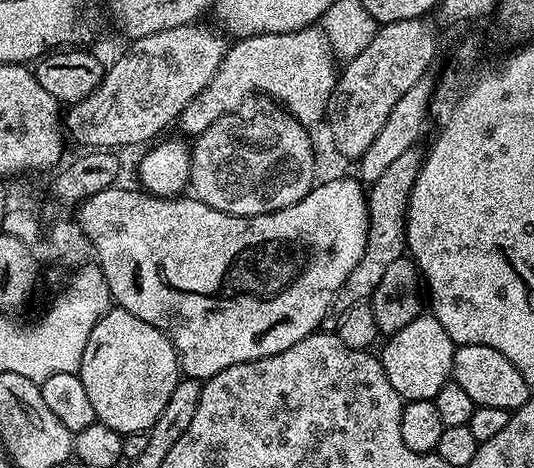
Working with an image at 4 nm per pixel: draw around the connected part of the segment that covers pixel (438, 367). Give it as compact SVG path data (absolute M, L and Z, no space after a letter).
M431 315L415 317L406 327L402 327L387 338L384 350L378 356L386 371L386 379L394 391L405 401L431 401L442 391L442 387L452 377L452 364L456 345L446 335L446 327Z

